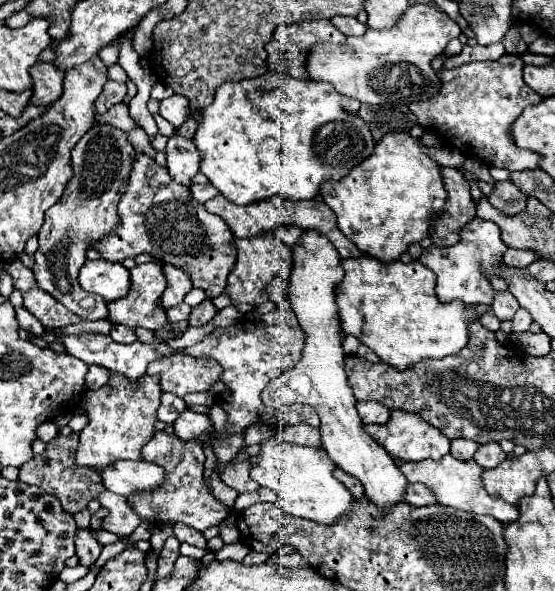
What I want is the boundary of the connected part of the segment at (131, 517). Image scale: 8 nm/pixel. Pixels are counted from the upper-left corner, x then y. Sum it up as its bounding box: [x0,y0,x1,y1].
[98,489,140,537]

